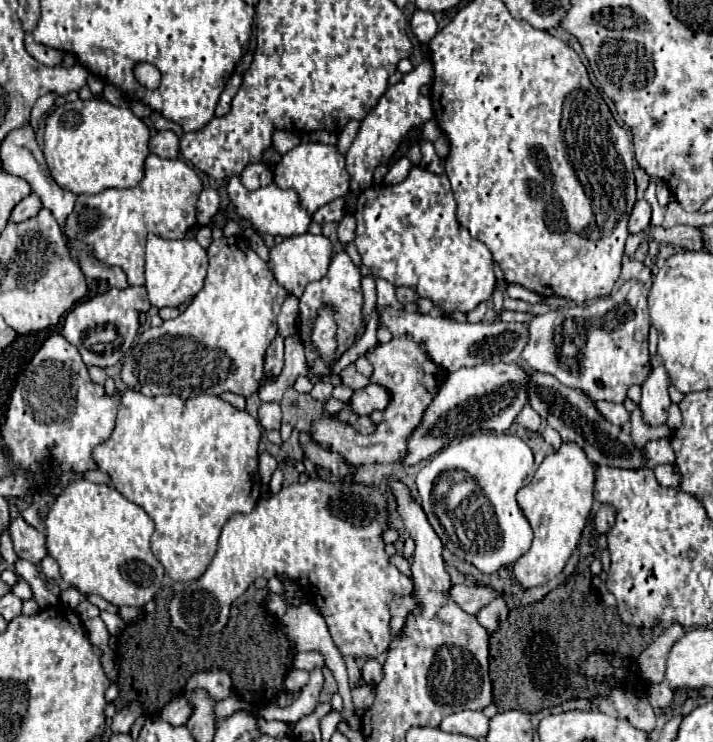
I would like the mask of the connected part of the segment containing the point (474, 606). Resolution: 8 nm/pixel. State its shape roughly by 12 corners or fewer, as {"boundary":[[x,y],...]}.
{"boundary":[[459,584],[453,600],[469,614],[497,598],[485,586]]}

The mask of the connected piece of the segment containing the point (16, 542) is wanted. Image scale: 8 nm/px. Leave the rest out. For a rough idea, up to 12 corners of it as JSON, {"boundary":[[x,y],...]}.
{"boundary":[[23,518],[11,522],[19,558],[39,564],[47,556],[45,534]]}

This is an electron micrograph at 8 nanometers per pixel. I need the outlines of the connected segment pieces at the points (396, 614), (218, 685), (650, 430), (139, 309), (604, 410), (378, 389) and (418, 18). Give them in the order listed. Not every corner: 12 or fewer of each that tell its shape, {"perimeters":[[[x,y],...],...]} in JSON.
{"perimeters":[[[413,596],[391,604],[391,634],[397,634],[407,612],[419,612]],[[221,668],[191,674],[187,690],[205,688],[215,700],[233,692]],[[639,406],[633,410],[633,434],[637,448],[651,440],[667,438],[667,426],[645,424]],[[143,286],[79,302],[61,334],[87,366],[111,368],[133,348]],[[595,402],[599,412],[615,426],[631,418],[623,404]],[[373,382],[357,390],[349,404],[359,416],[385,410],[391,392]],[[417,10],[411,30],[419,42],[427,44],[437,34],[431,12]]]}

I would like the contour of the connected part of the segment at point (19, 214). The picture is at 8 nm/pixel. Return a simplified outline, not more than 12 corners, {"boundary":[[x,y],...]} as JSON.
{"boundary":[[35,192],[23,198],[11,214],[11,222],[37,216],[41,200]]}

